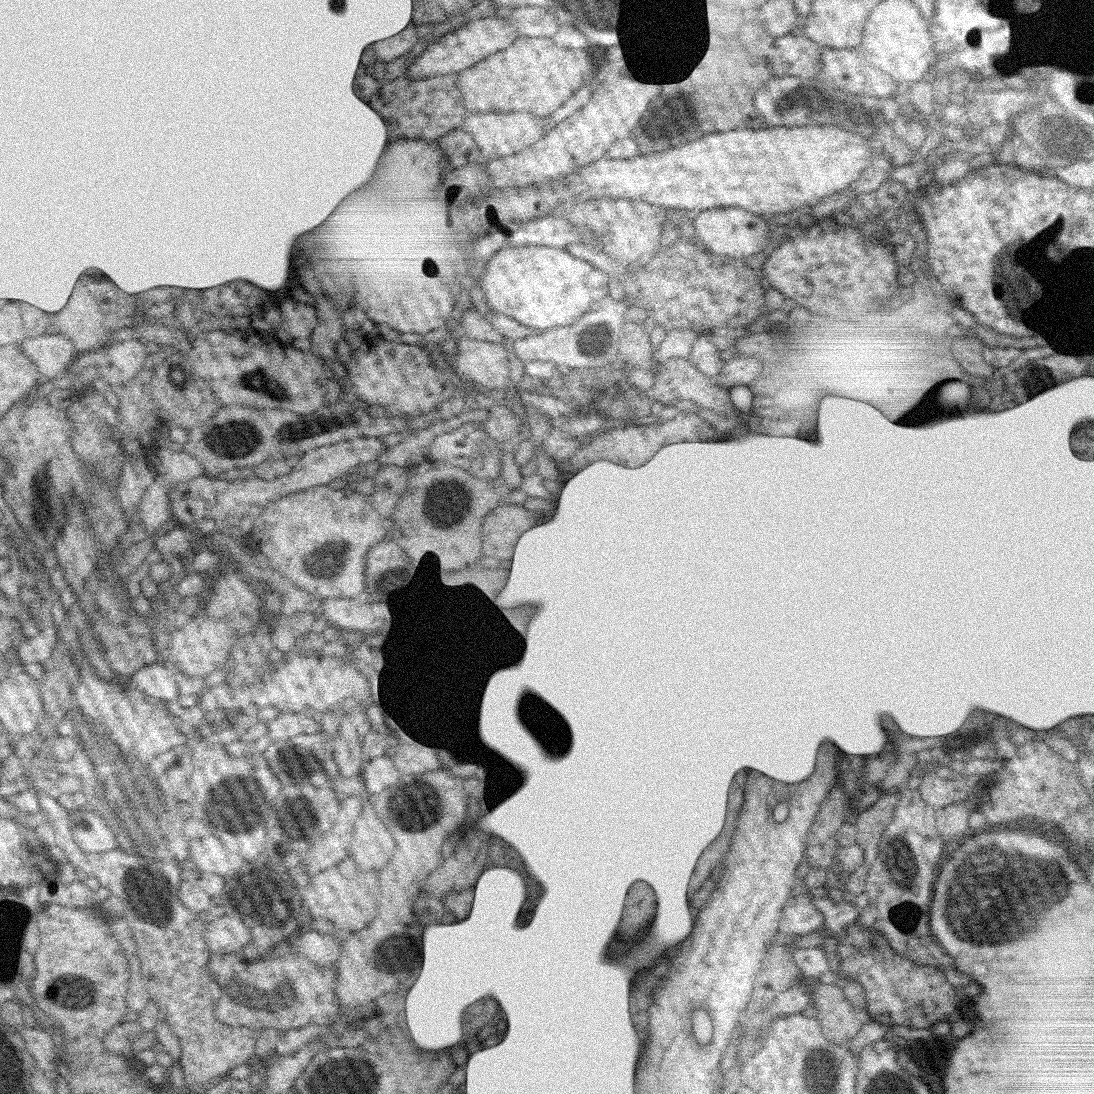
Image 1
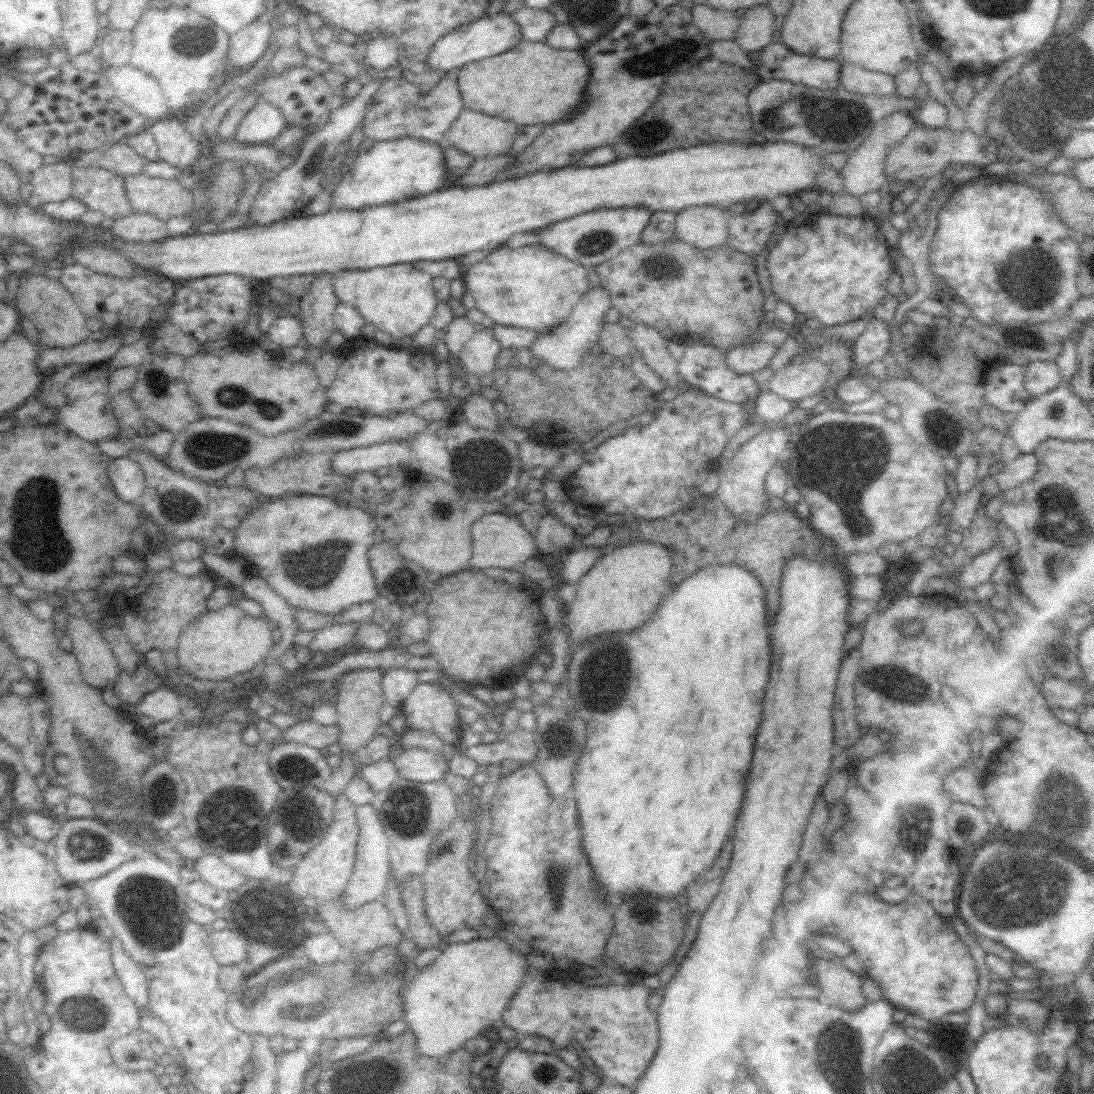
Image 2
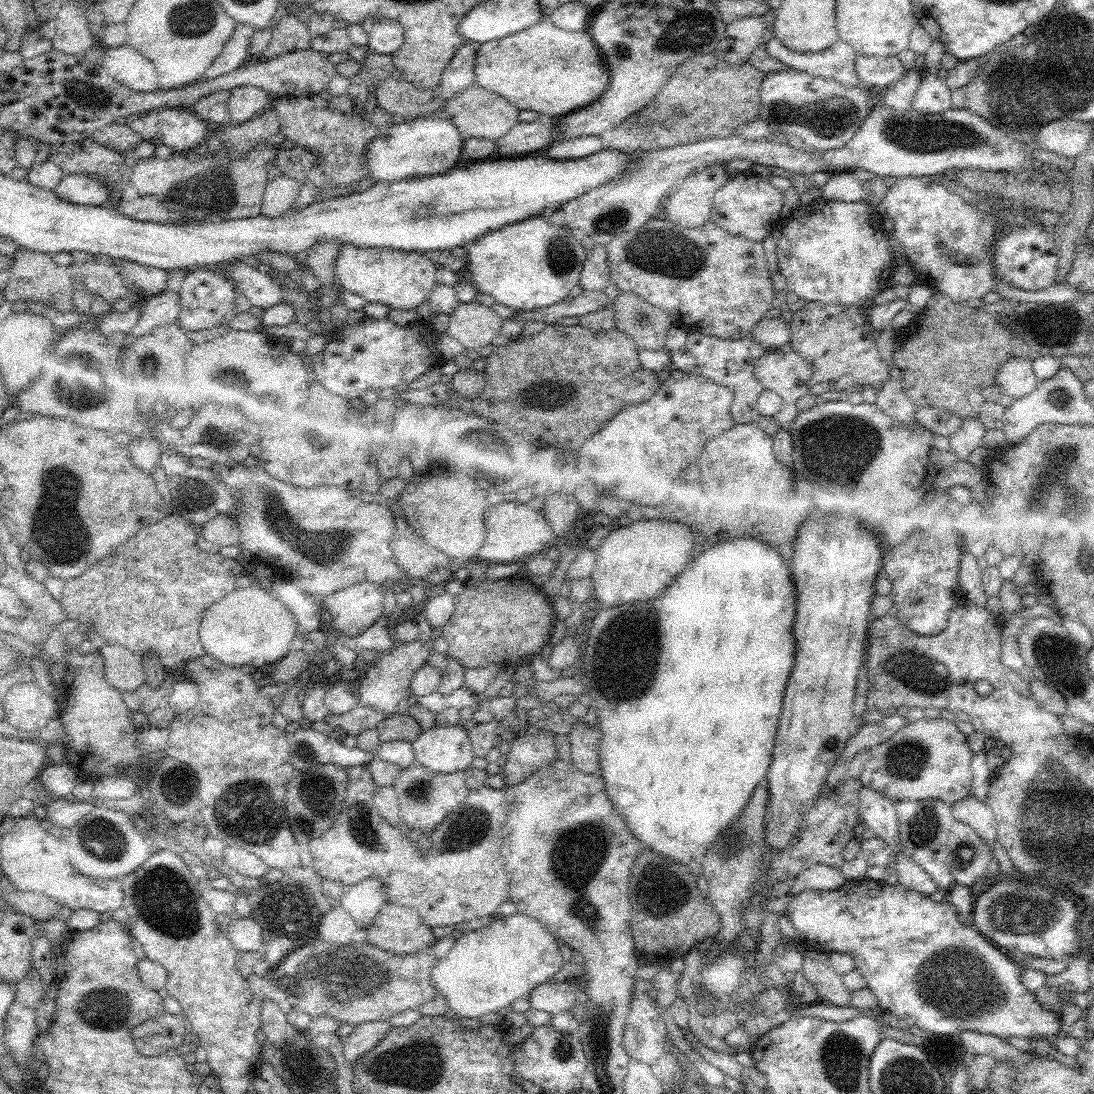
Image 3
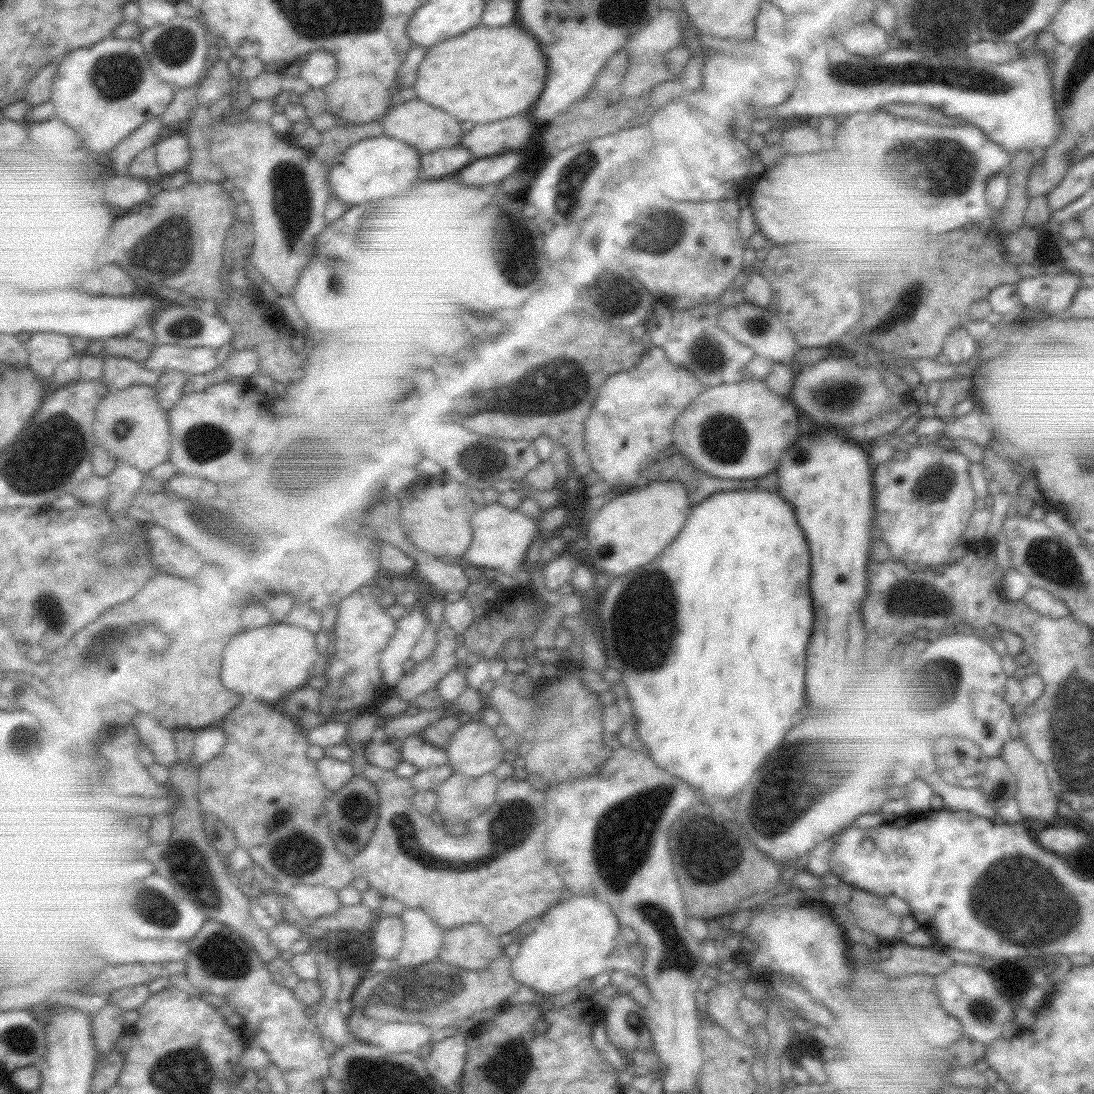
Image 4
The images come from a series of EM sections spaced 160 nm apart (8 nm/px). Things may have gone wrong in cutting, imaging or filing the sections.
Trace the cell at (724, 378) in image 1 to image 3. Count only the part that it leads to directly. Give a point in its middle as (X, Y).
(774, 333)

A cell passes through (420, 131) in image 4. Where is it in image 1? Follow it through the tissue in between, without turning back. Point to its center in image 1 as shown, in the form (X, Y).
(499, 135)

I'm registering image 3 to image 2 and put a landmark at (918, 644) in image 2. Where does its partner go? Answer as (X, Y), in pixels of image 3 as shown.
(935, 635)

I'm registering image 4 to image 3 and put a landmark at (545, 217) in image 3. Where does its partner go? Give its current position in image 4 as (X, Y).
(496, 226)

